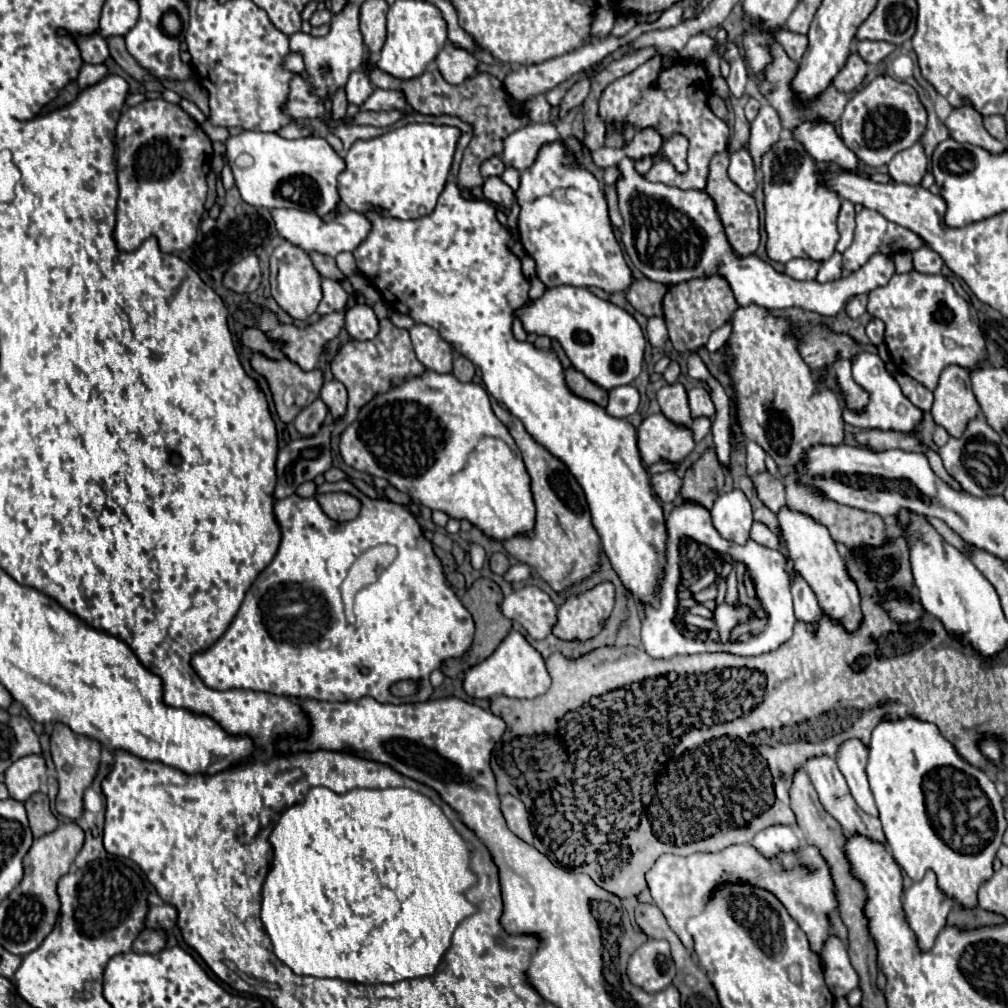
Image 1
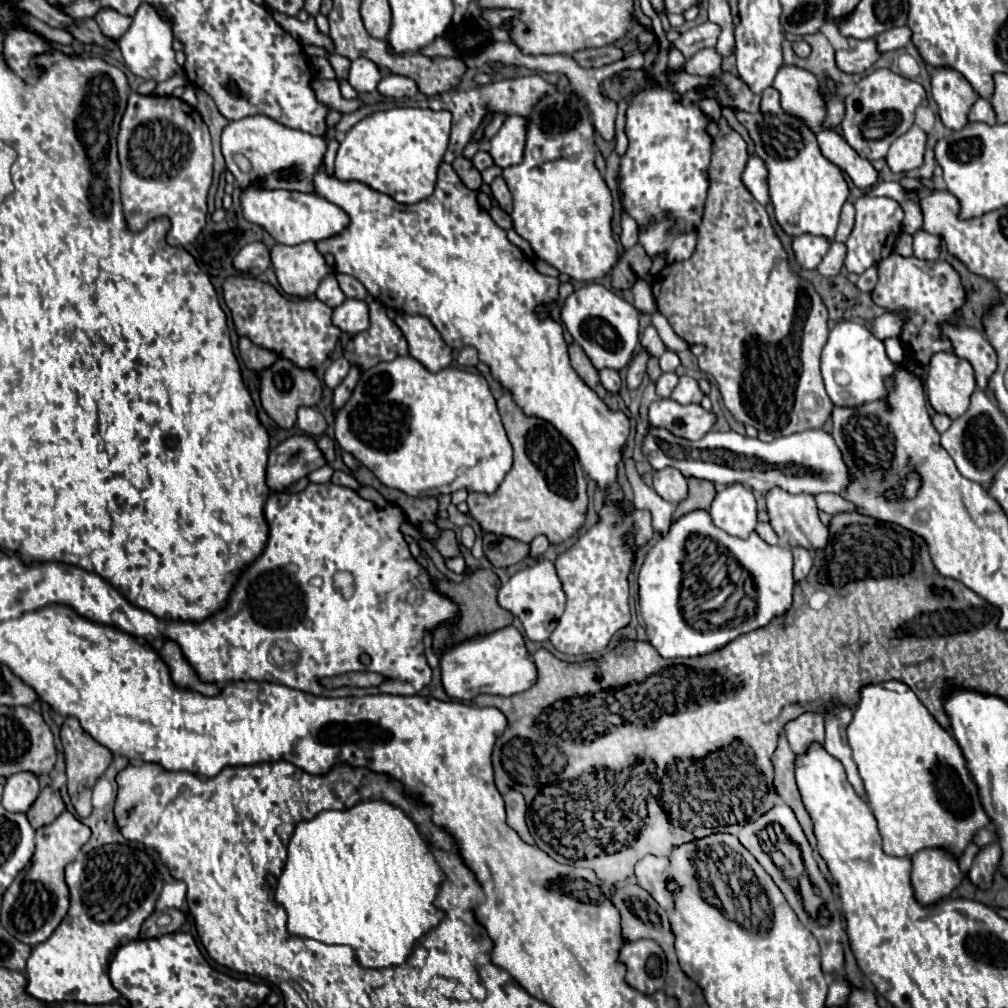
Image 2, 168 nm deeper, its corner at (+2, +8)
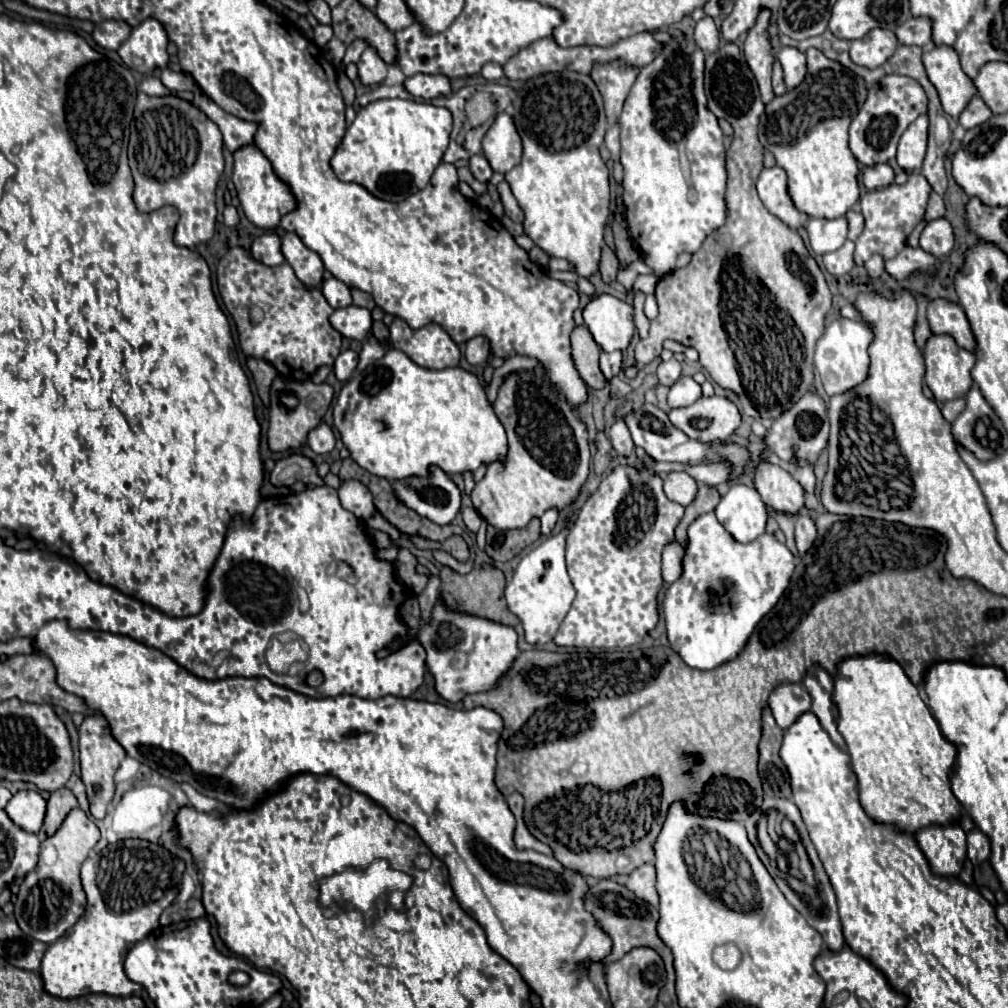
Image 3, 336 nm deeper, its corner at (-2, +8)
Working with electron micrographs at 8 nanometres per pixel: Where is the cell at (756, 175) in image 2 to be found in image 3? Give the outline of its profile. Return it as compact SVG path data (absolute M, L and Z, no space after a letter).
M765 168L757 180L757 192L765 208L783 220L789 228L799 230L809 220L807 214L799 212L787 192L787 174L783 168Z

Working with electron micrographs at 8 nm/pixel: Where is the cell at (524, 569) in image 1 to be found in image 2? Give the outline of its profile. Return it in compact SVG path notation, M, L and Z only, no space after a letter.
M537 536L533 542L531 542L531 550L529 550L529 558L537 560L539 556L545 554L545 550L549 548L549 542L545 540L545 536Z

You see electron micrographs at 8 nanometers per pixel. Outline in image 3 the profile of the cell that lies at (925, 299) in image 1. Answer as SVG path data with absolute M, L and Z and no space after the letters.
M905 246L895 258L885 260L885 270L897 280L903 280L913 272L931 272L937 266L939 266L937 258L919 246L917 248Z

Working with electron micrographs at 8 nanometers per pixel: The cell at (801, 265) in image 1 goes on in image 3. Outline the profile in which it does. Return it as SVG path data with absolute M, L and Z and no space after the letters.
M839 216L833 220L827 218L809 218L807 232L811 240L811 248L817 254L833 252L841 248L841 244L847 240L847 218Z

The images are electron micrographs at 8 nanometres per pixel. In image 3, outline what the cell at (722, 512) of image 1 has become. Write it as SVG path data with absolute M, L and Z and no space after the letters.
M735 484L715 508L717 520L737 542L753 542L765 532L767 506L751 486Z

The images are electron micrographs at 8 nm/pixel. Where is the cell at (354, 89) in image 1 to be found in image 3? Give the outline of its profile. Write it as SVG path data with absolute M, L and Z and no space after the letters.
M369 46L361 54L361 60L357 62L357 68L359 68L359 78L361 78L361 82L365 86L377 86L377 84L381 84L385 80L389 66L381 60L377 50Z

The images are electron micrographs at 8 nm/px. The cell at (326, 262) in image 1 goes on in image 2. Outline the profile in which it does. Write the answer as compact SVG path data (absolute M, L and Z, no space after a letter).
M335 272L335 278L337 278L337 282L339 282L339 286L341 286L341 290L345 292L347 298L365 298L367 296L365 286L355 276Z

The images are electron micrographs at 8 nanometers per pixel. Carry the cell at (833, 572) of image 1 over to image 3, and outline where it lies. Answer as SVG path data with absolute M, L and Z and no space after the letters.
M759 462L751 474L751 480L755 490L761 494L761 500L773 510L795 514L805 504L801 484L793 480L791 474L785 472L781 466Z

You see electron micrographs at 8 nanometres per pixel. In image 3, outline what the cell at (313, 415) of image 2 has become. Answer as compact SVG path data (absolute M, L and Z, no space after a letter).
M325 422L313 428L313 432L309 432L309 446L315 454L327 454L335 448L335 436Z

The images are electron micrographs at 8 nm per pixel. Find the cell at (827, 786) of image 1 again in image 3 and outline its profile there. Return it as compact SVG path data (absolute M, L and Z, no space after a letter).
M781 684L769 694L769 708L773 710L777 724L785 730L801 716L801 712L811 710L809 694L801 684Z

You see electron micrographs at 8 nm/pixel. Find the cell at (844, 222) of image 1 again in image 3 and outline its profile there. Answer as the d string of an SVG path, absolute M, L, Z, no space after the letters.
M849 210L847 218L849 218L849 240L857 240L857 236L863 232L863 214L857 210Z

